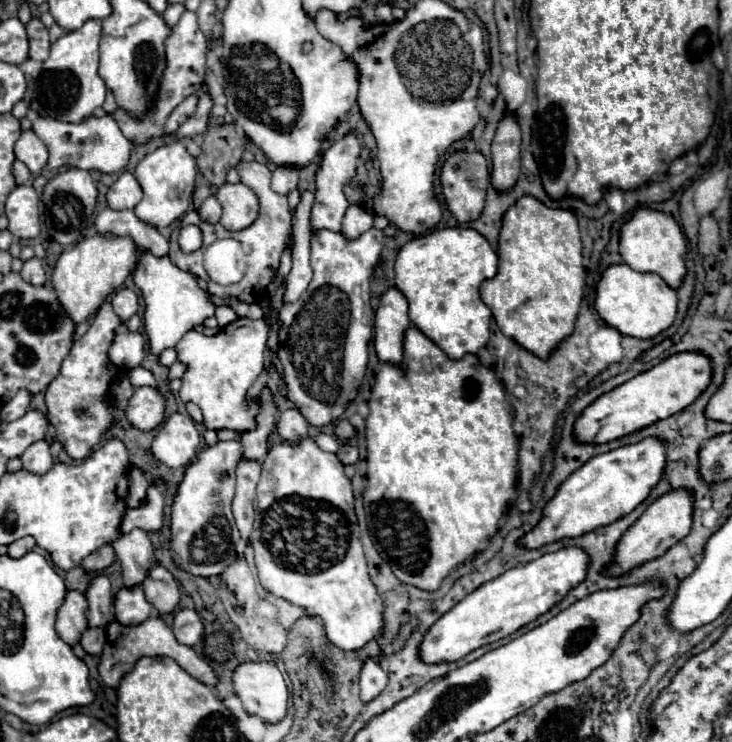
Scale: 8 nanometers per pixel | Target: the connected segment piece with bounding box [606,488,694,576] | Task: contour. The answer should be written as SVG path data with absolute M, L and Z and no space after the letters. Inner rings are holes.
M678 488L674 492L666 492L660 496L654 504L646 508L646 512L626 530L622 536L618 548L616 548L616 558L608 566L606 574L620 576L652 558L662 556L670 546L674 546L678 540L688 536L690 526L692 526L692 512L694 512L694 494L686 488Z

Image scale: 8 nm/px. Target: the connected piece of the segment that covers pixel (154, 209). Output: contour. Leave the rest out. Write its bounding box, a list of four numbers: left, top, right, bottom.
[134,142,198,228]

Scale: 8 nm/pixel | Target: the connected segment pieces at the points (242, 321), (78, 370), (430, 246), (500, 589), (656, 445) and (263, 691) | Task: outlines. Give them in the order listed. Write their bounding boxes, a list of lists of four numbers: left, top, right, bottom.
[[178,318,268,432],[46,302,124,460],[396,228,498,358],[420,546,590,664],[522,436,666,548],[232,662,288,724]]

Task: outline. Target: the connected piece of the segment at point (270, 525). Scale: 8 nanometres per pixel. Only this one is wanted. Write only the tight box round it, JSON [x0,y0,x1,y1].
[250,438,384,650]

